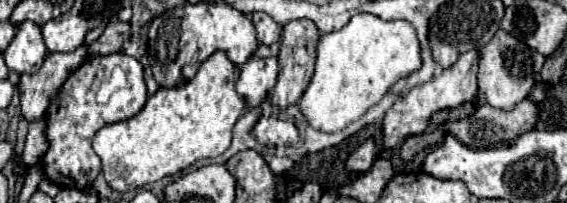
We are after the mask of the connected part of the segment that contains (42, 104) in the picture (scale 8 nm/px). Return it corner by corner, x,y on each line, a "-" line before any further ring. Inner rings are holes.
82,43
78,49
70,53
50,53
36,73
20,77
20,107
22,117
28,123
44,117
50,101
58,95
66,77
84,61
86,55
86,43

